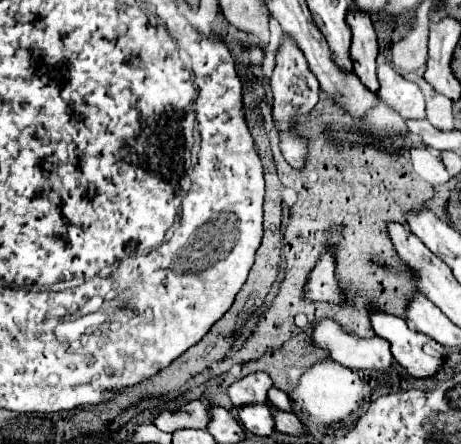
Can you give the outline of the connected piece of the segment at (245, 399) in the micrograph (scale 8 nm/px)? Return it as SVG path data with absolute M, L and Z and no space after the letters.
M253 372L247 374L233 384L229 384L227 394L233 402L233 406L243 406L249 402L267 402L267 390L273 386L271 378L265 372Z

